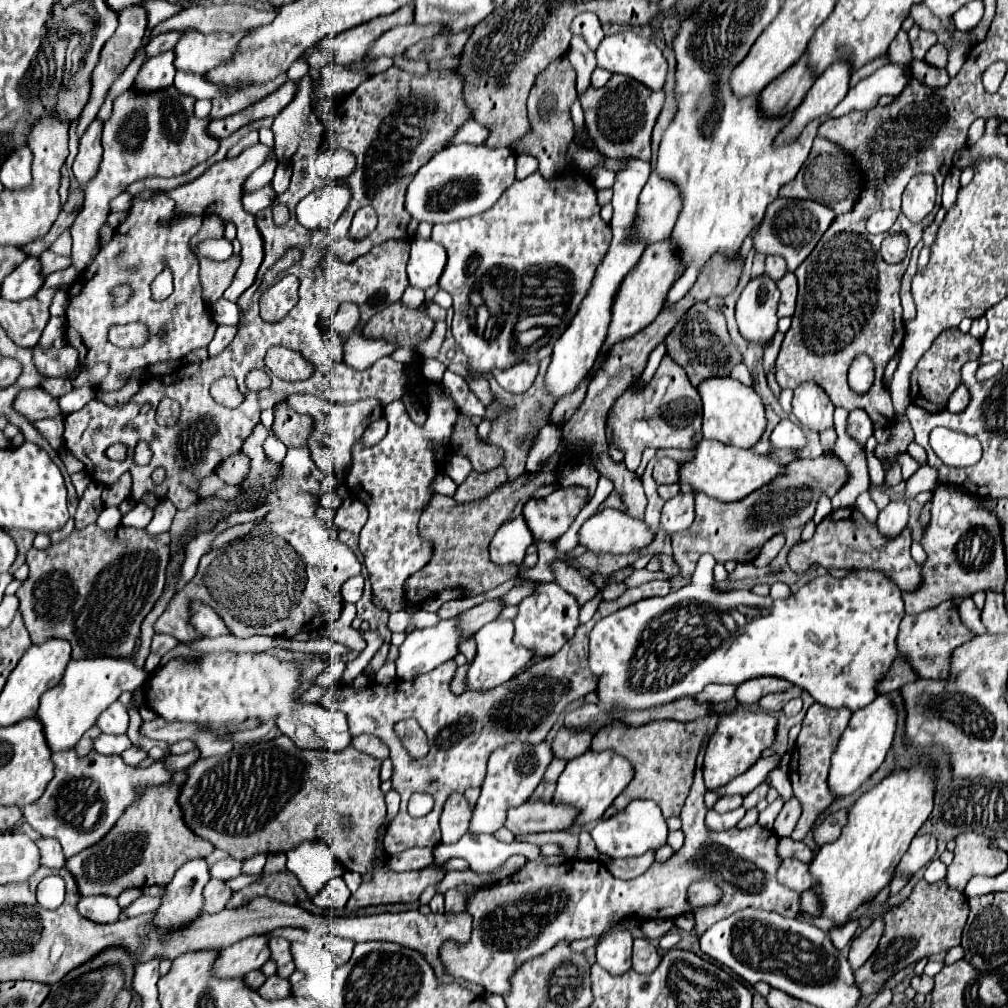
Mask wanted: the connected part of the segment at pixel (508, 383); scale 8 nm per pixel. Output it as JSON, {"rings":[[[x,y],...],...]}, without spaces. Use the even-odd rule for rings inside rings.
{"rings":[[[519,363],[519,365],[513,365],[509,369],[503,369],[503,371],[495,371],[493,373],[497,383],[511,391],[511,393],[525,393],[531,383],[535,381],[535,375],[537,375],[537,365],[529,365],[529,363]]]}

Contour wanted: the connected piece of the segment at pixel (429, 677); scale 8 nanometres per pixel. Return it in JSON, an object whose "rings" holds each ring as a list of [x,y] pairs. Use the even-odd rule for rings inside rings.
{"rings":[[[649,581],[645,585],[627,589],[619,599],[601,601],[593,619],[585,625],[579,625],[575,637],[567,643],[565,649],[561,649],[553,657],[545,657],[537,661],[523,673],[515,675],[511,681],[493,687],[489,691],[465,691],[463,695],[453,695],[449,683],[457,667],[455,661],[445,661],[433,671],[419,675],[411,681],[395,679],[389,685],[371,683],[361,693],[355,693],[349,687],[337,687],[327,691],[327,695],[319,703],[325,709],[343,711],[347,715],[351,737],[363,733],[375,735],[391,751],[389,755],[393,761],[391,783],[393,789],[401,795],[401,811],[397,819],[393,819],[393,827],[387,829],[385,851],[387,853],[391,851],[389,855],[395,855],[409,847],[435,847],[441,841],[439,817],[445,801],[453,793],[465,793],[469,787],[481,787],[485,779],[489,755],[495,749],[515,741],[521,741],[525,745],[541,743],[555,725],[555,721],[559,719],[561,711],[567,707],[567,703],[595,691],[597,679],[587,669],[587,645],[593,625],[605,615],[623,609],[625,605],[641,601],[643,597],[667,595],[669,591],[671,591],[669,581]],[[411,717],[421,725],[431,745],[429,753],[423,759],[411,759],[393,733],[393,723],[397,719],[411,719]],[[413,793],[431,795],[435,799],[433,811],[419,819],[411,817],[407,813],[407,801]],[[427,825],[437,825],[437,827],[427,827]]]}

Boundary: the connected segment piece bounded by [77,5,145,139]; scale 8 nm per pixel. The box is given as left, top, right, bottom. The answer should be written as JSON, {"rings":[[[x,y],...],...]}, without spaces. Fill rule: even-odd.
{"rings":[[[141,5],[137,7],[129,7],[127,11],[121,11],[119,13],[119,27],[115,31],[115,35],[109,39],[109,43],[105,43],[103,51],[101,51],[101,57],[99,57],[99,63],[93,71],[93,87],[91,87],[91,95],[89,95],[89,101],[87,105],[83,107],[81,115],[79,115],[79,125],[77,125],[77,137],[81,139],[85,129],[89,127],[89,123],[97,117],[97,111],[99,107],[103,105],[113,81],[125,71],[125,67],[133,61],[135,57],[135,51],[141,47],[141,41],[143,41],[143,35],[145,35],[145,9]]]}

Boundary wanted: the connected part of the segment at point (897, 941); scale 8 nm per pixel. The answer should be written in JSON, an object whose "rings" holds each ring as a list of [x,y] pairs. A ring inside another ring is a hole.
{"rings":[[[919,879],[909,899],[901,907],[891,909],[883,915],[885,933],[877,949],[867,959],[867,963],[855,971],[855,979],[857,979],[857,985],[861,987],[863,997],[877,995],[889,977],[917,963],[921,957],[943,953],[959,945],[961,931],[967,923],[967,915],[969,915],[969,907],[967,907],[965,895],[945,887],[945,879],[937,883],[927,883],[925,879]]]}

